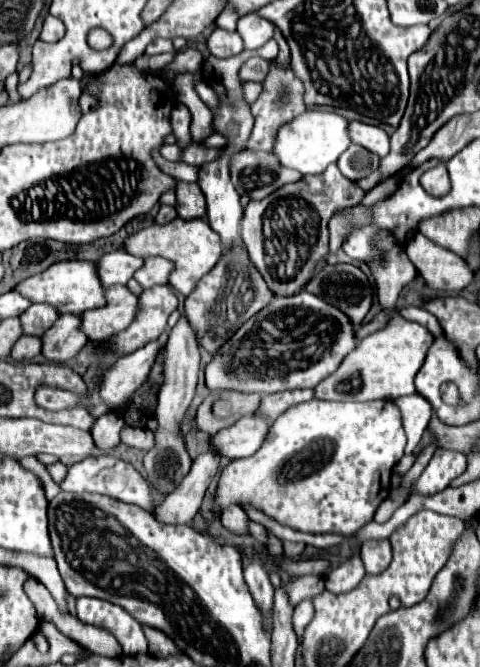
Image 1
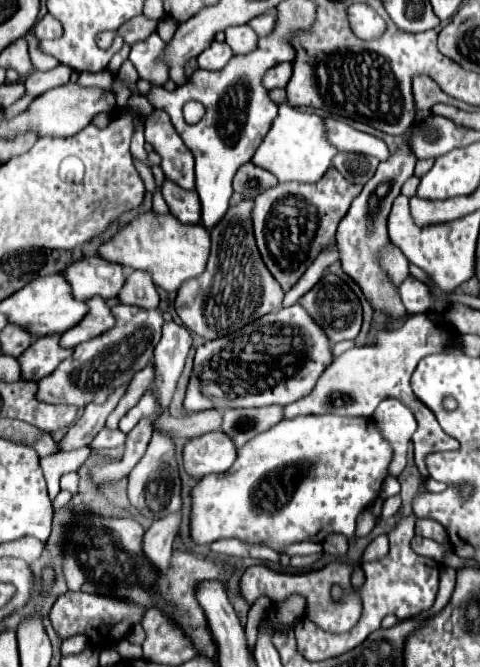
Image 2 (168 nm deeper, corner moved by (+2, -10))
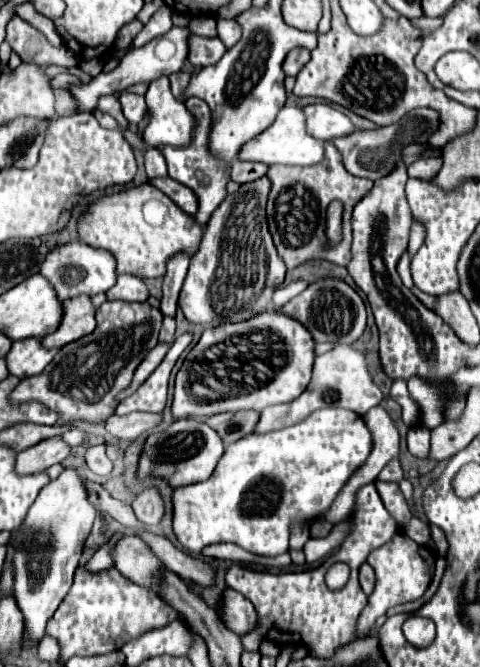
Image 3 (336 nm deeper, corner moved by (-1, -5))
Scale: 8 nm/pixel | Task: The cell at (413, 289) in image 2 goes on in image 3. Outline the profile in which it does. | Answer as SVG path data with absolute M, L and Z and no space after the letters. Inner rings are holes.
M406 250L406 252L400 256L400 260L398 260L398 274L400 274L404 286L408 286L408 288L414 286L412 276L410 276L410 254L408 254L408 250Z

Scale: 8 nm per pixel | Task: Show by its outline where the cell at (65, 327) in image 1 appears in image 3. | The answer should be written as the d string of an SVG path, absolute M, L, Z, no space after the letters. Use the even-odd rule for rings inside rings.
M26 338L26 340L16 340L12 342L10 352L6 354L6 366L8 372L26 378L42 372L50 360L54 358L58 350L46 350L38 338Z

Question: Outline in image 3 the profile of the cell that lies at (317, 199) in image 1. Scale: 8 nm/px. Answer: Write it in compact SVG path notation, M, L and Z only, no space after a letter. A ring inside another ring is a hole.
M326 142L326 154L322 162L314 166L282 166L274 164L268 170L268 176L272 180L272 190L268 198L268 226L270 234L274 238L274 244L278 248L278 254L286 262L288 270L296 268L302 262L308 260L328 260L338 266L348 266L352 252L352 210L356 202L360 202L374 186L368 178L356 178L352 176L344 164L340 152L334 148L332 142ZM332 200L344 202L344 238L338 246L334 246L334 252L324 250L322 244L326 244L326 208Z

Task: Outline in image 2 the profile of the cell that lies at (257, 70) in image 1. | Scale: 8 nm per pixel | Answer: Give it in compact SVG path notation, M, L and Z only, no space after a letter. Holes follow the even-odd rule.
M279 63L263 75L261 83L265 89L277 89L277 87L285 87L289 79L291 79L291 63Z

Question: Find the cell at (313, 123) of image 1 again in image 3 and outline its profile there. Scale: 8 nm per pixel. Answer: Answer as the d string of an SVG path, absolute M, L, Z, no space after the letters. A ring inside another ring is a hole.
M282 106L276 120L262 134L254 136L250 142L246 142L240 148L238 158L240 160L250 160L250 162L262 162L262 164L268 164L268 166L272 166L272 164L312 166L312 164L322 160L322 154L324 154L324 142L306 134L302 110L292 108L292 106Z

